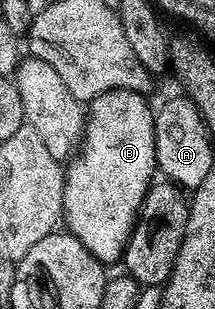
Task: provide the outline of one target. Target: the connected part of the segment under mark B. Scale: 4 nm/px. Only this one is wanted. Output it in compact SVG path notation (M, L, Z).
M112 89L94 97L87 105L85 136L79 152L67 165L64 224L69 224L66 225L68 232L74 233L95 255L95 259L103 263L120 262L124 258L129 237L133 234L133 226L137 224L137 214L141 212L143 199L158 172L155 113L152 108L149 110L145 100L142 94L126 89Z

